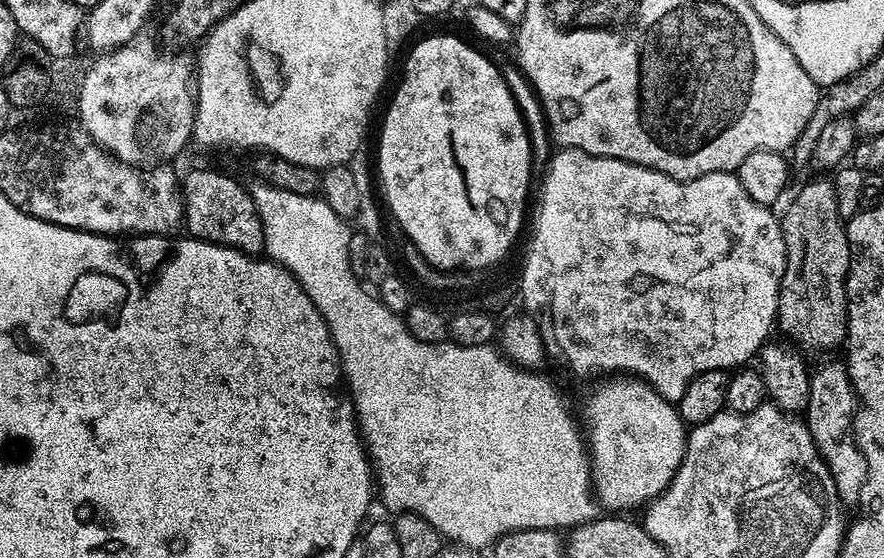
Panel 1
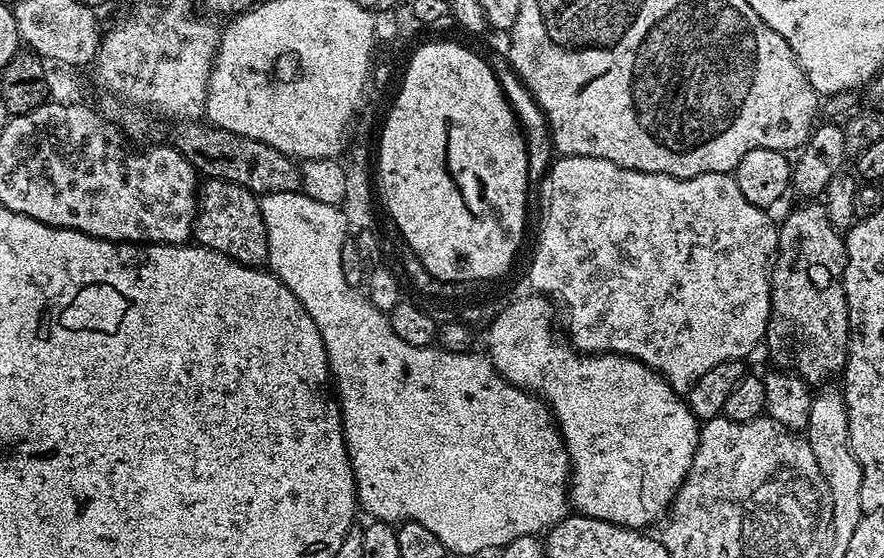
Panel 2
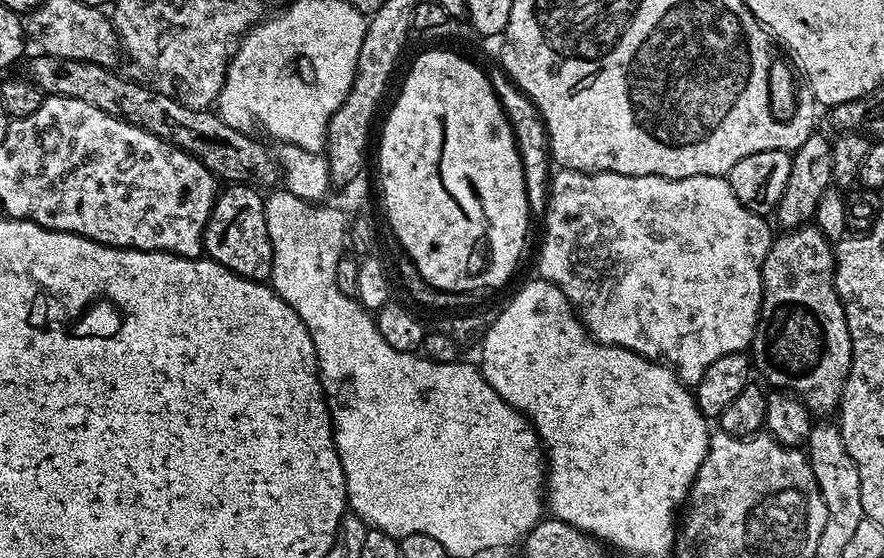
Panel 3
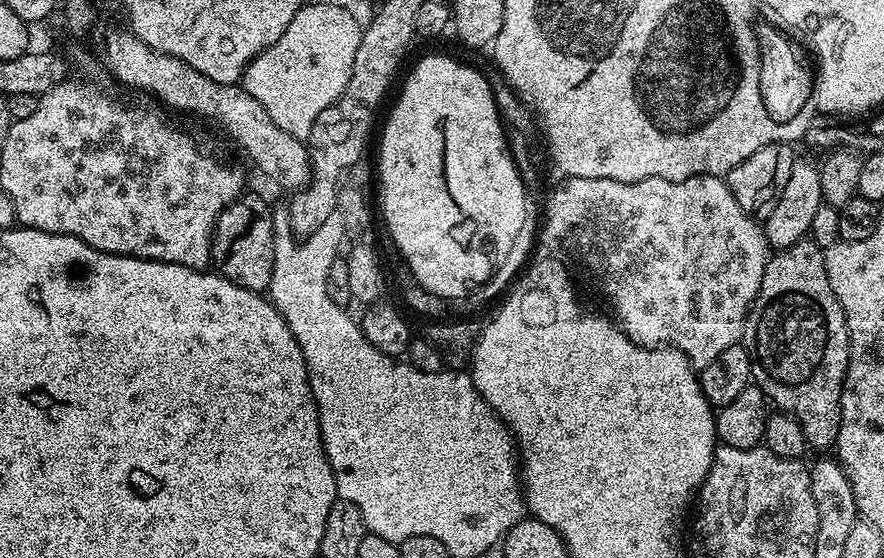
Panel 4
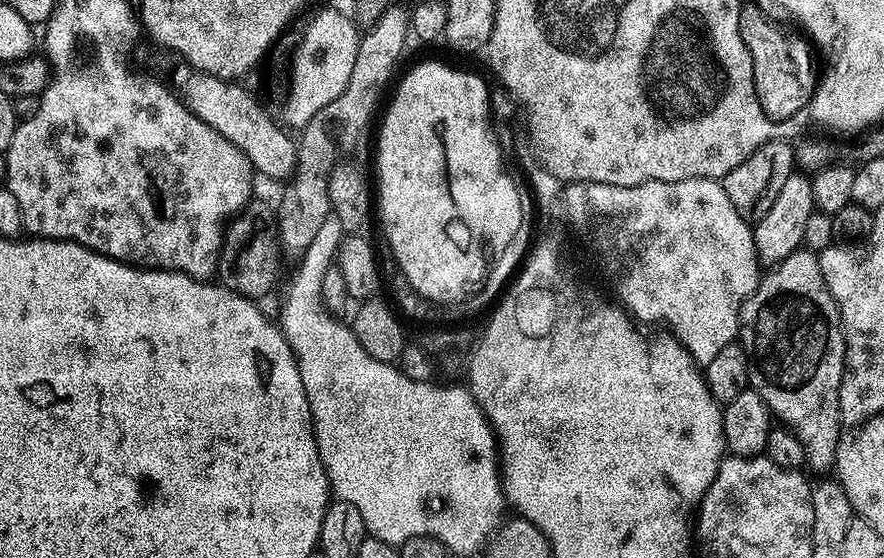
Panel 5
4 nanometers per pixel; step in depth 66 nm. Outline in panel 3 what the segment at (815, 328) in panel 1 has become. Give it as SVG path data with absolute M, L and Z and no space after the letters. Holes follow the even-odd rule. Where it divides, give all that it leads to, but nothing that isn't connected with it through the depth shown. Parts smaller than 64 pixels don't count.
M812 222L780 235L773 239L762 266L764 297L750 359L755 371L764 375L765 385L791 392L813 414L835 413L850 374L852 343L836 293L834 244Z

